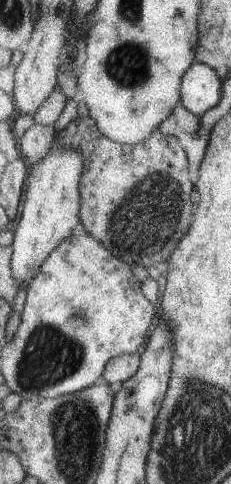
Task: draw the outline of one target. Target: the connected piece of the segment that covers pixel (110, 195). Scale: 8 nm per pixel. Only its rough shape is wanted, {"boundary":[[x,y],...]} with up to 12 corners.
{"boundary":[[76,117],[81,225],[119,259],[167,262],[193,223],[190,159]]}

